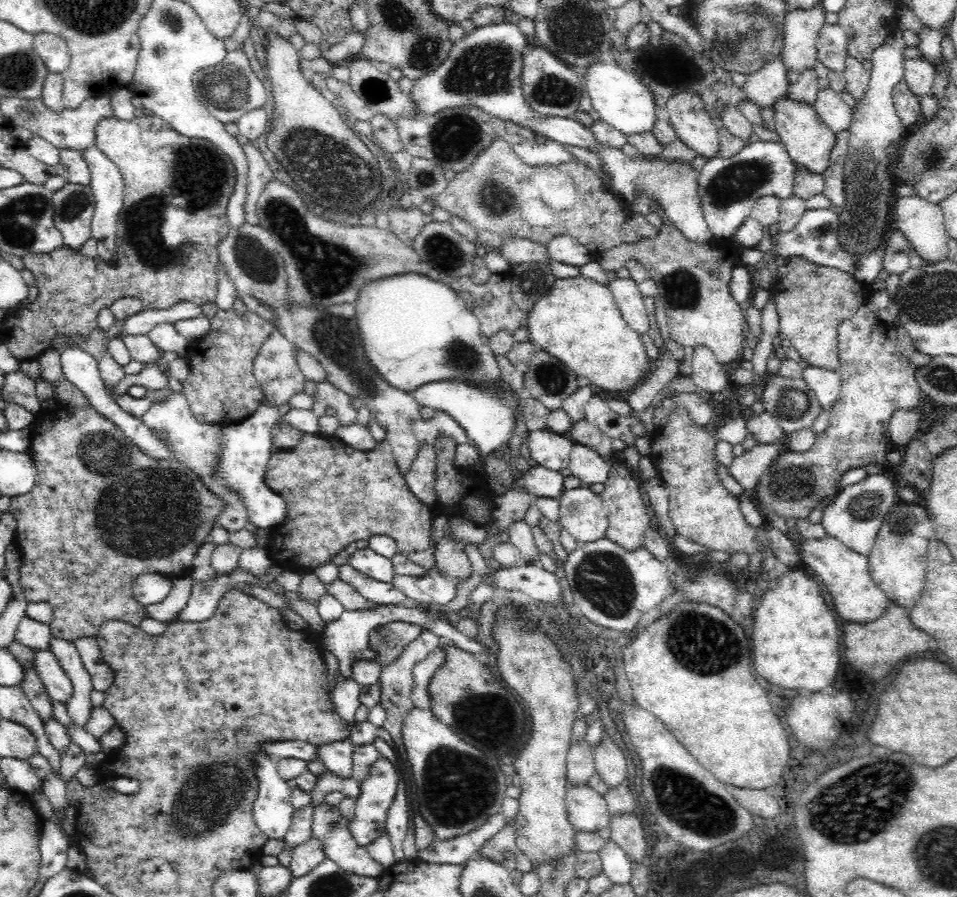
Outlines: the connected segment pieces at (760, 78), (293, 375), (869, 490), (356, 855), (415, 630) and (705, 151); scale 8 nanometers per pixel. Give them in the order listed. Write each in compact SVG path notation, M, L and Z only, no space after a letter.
M781 57L770 60L760 70L747 75L743 84L747 98L762 109L772 107L776 100L787 94L787 72Z
M273 331L264 345L261 352L256 356L253 365L253 375L261 387L265 404L284 405L290 401L292 396L304 391L307 379L300 371L296 361L296 346L292 345L279 331Z
M886 469L878 474L867 474L859 482L840 489L832 502L824 509L821 518L821 525L825 528L827 536L840 540L844 546L862 556L868 556L875 543L877 532L884 522L884 517L898 496L897 489L892 481L891 473Z
M322 804L315 808L312 822L313 836L318 838L323 845L324 853L329 860L332 860L339 868L345 872L356 874L357 876L364 876L372 879L379 879L383 875L383 868L379 863L371 858L366 847L360 847L352 833L350 833L350 822L340 815L340 808Z
M388 622L379 631L372 629L369 632L367 646L378 654L374 660L384 669L390 667L396 658L400 658L404 648L412 643L412 640L416 640L424 629L416 624Z
M691 92L668 98L665 107L677 138L694 154L710 160L719 151L718 128L713 124L703 100Z

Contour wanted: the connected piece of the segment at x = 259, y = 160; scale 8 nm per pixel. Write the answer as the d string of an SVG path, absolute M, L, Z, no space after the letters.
M254 142L244 144L243 151L248 159L248 196L244 204L244 213L247 223L257 225L259 220L256 214L256 203L262 194L262 190L270 182L270 178L275 178L275 176L261 151L254 147Z

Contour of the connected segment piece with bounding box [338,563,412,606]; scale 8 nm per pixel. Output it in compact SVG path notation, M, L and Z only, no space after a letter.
M350 563L338 567L338 577L344 583L352 585L366 601L376 606L402 605L403 602L404 606L412 605L412 601L402 594L400 589L394 587L392 583L378 582L374 578L358 572L350 566Z

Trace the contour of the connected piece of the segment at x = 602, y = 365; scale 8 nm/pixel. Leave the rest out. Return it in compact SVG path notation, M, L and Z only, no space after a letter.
M560 275L525 314L529 342L562 361L589 385L610 392L630 391L650 372L640 334L628 327L607 285L582 275Z

